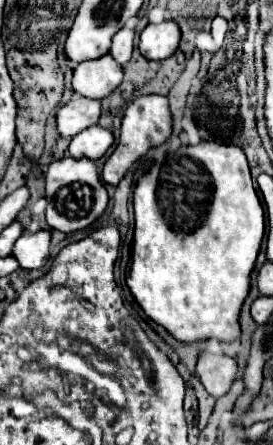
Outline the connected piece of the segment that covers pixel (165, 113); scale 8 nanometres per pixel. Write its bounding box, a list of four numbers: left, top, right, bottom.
[103,94,171,186]

